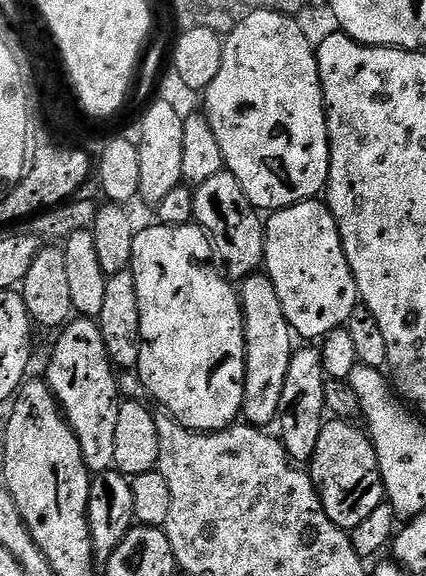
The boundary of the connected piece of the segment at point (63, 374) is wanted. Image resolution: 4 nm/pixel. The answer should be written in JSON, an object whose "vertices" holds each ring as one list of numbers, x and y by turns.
{"vertices":[[76,316,63,326,55,341,55,350,51,353,51,362,47,365,45,380,53,395,63,408,63,416,71,424,77,435,77,443,81,443,81,455,92,475,104,473,115,468,113,459,113,443,117,440,117,415,121,404,119,379,116,366,111,364,111,356,105,347,105,339,99,330,98,320]]}

